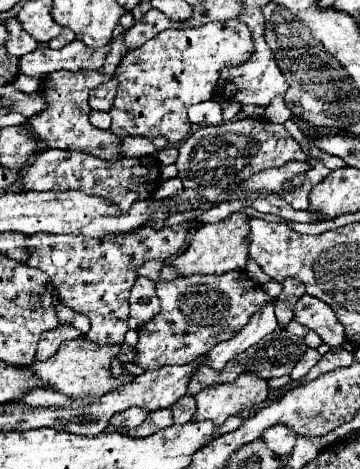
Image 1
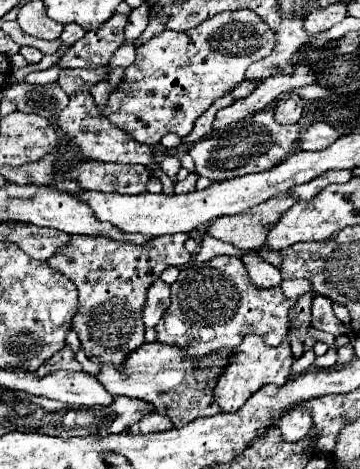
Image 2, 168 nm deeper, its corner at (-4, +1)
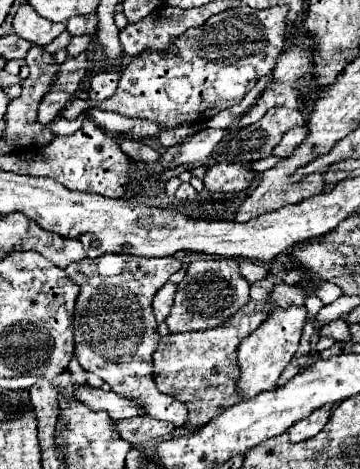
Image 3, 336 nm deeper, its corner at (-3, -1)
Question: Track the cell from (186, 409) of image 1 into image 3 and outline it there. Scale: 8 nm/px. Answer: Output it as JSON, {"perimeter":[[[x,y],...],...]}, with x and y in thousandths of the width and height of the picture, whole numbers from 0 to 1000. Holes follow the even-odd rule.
{"perimeter":[[[789,535],[778,548],[761,552],[750,569],[750,586],[733,599],[717,599],[694,612],[694,646],[667,659],[633,689],[572,701],[572,706],[539,706],[539,710],[494,710],[494,714],[456,714],[428,748],[428,783],[433,783],[433,825],[450,829],[450,838],[489,846],[522,868],[522,898],[511,910],[489,915],[489,928],[511,928],[528,915],[544,915],[567,902],[578,902],[589,889],[617,881],[628,868],[656,864],[661,838],[656,838],[656,808],[661,808],[661,783],[656,783],[656,740],[678,719],[689,719],[733,680],[739,680],[739,633],[756,620],[756,612],[778,599],[817,608],[839,595],[839,578],[822,578],[822,561],[806,548],[806,535]]]}

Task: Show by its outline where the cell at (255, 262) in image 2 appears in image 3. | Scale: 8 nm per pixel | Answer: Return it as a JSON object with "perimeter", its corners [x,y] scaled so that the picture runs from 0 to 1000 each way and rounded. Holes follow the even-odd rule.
{"perimeter":[[[672,552],[672,557],[667,557],[667,582],[678,586],[678,595],[683,595],[694,608],[744,586],[744,578],[739,578],[733,565],[717,565],[717,561],[694,557],[694,552]]]}

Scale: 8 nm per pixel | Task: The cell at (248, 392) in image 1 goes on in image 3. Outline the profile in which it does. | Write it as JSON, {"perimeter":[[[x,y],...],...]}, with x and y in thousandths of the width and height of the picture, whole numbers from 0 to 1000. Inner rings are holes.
{"perimeter":[[[806,655],[806,659],[767,659],[706,710],[694,710],[672,736],[661,736],[661,787],[667,787],[667,808],[661,808],[661,842],[672,851],[700,851],[728,834],[767,829],[767,812],[806,774],[811,757],[828,744],[833,710],[844,697],[844,684],[856,680],[850,655]]]}

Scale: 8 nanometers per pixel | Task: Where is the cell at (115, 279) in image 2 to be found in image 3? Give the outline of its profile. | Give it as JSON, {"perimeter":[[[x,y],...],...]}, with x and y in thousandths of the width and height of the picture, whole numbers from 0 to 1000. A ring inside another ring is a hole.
{"perimeter":[[[294,539],[267,552],[228,552],[206,557],[206,565],[183,569],[183,586],[194,599],[206,599],[222,612],[222,629],[211,638],[206,659],[206,727],[211,727],[211,761],[222,778],[283,804],[317,838],[356,846],[367,855],[383,855],[383,868],[400,885],[444,893],[444,898],[478,898],[489,910],[506,910],[517,902],[517,864],[506,864],[494,851],[456,842],[439,834],[428,808],[422,808],[422,753],[444,727],[444,714],[433,706],[433,680],[422,672],[422,633],[428,625],[472,595],[478,582],[506,574],[506,557],[489,548],[350,548],[344,539]]]}

